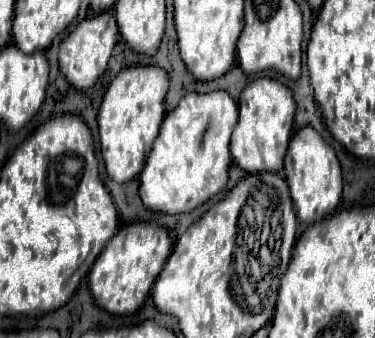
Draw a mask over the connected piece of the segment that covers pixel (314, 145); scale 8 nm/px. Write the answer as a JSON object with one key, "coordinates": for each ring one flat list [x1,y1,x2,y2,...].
{"coordinates":[[311,125,297,129,295,135,292,135,285,155,285,179,301,223,311,225,337,211,337,205,341,201,341,191,343,191,341,163,333,147]]}

